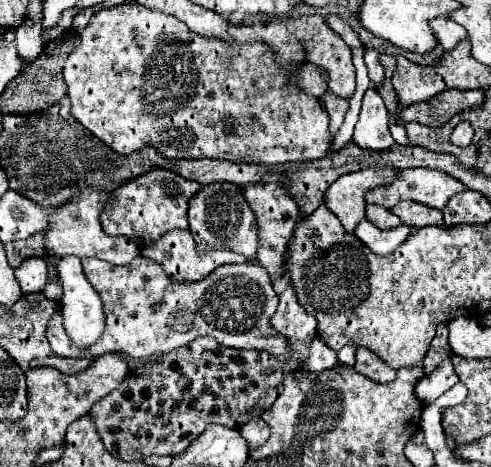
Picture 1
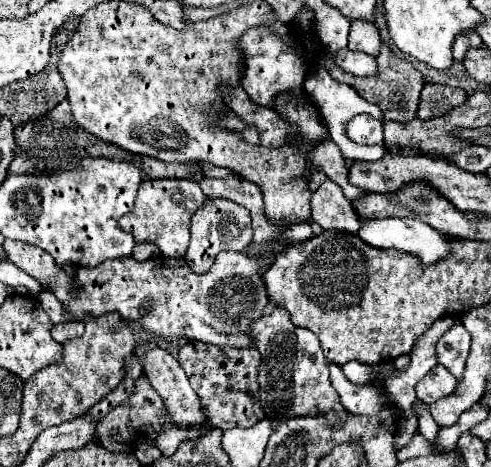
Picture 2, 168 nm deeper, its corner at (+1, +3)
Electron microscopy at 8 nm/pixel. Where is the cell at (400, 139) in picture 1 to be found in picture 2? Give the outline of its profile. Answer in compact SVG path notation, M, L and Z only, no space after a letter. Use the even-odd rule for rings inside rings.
M323 67L311 69L309 75L307 75L307 79L305 79L305 85L303 85L303 87L305 87L305 91L311 95L311 99L317 103L319 113L323 115L325 125L327 125L327 129L329 129L329 135L331 135L331 139L335 141L335 145L339 147L339 151L341 151L341 155L343 155L345 159L349 159L349 161L376 161L387 153L383 145L359 145L350 140L345 134L345 126L349 123L349 119L353 119L353 117L359 115L359 113L369 113L371 117L383 121L383 111L381 111L377 105L373 105L373 103L369 103L369 101L363 101L363 97L359 97L359 93L357 93L353 87L349 87L349 85L345 85L345 83L333 81L331 75L329 75Z

